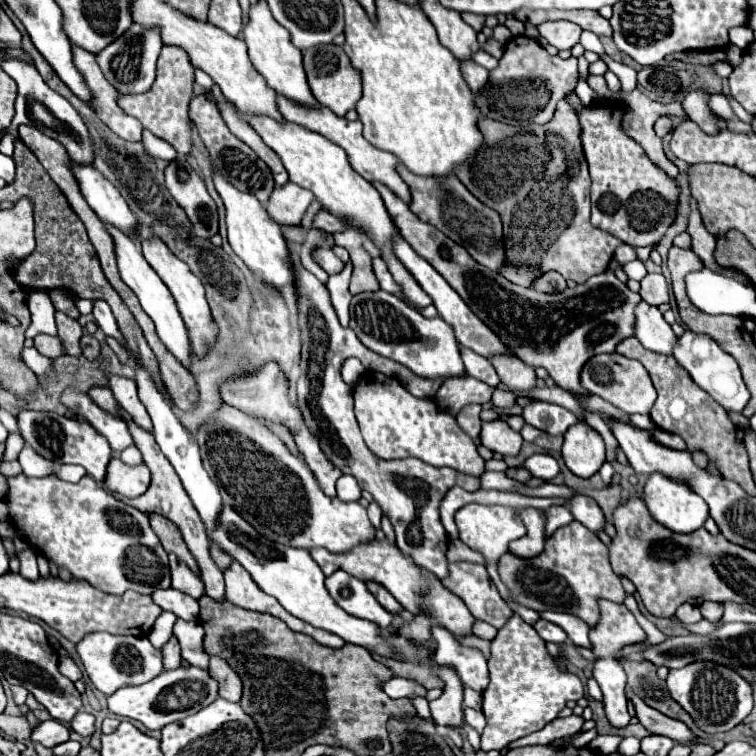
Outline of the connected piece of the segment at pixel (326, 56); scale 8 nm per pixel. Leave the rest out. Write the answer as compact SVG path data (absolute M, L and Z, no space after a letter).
M330 43L330 45L316 45L310 47L304 53L304 69L308 75L308 85L318 99L320 105L332 109L336 115L344 117L346 111L354 109L354 103L362 95L362 83L360 83L360 71L354 71L348 55L342 47Z

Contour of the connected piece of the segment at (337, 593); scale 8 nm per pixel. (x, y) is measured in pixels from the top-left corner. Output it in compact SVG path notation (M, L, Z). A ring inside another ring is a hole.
M336 571L334 575L326 577L326 589L330 597L350 615L368 619L378 623L380 627L390 627L394 615L384 611L376 597L366 589L362 581L358 581L354 575L346 571Z

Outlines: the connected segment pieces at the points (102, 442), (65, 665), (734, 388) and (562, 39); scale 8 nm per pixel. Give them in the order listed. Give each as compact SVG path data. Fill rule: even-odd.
M20 411L16 419L18 419L20 435L38 455L42 455L44 459L56 465L62 463L82 465L88 471L88 475L92 475L98 483L104 481L108 461L112 459L112 449L108 441L100 433L96 433L90 425L80 423L76 419L68 419L58 413L42 413L42 411Z
M60 657L60 673L64 673L68 679L82 679L82 671L70 657Z
M684 331L684 335L678 339L678 345L674 349L674 357L690 373L694 383L700 385L726 411L740 413L746 407L746 403L750 401L750 391L746 389L746 385L742 381L740 367L738 367L736 359L730 353L726 353L712 337L708 337L704 333Z
M548 21L548 23L540 23L538 31L550 45L562 51L562 49L572 49L578 43L582 27L570 21Z

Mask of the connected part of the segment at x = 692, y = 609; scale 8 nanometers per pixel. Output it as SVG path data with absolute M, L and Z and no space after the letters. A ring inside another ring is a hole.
M684 603L678 607L675 617L683 623L696 623L702 620L702 615L700 613L699 607L691 605L689 603Z

